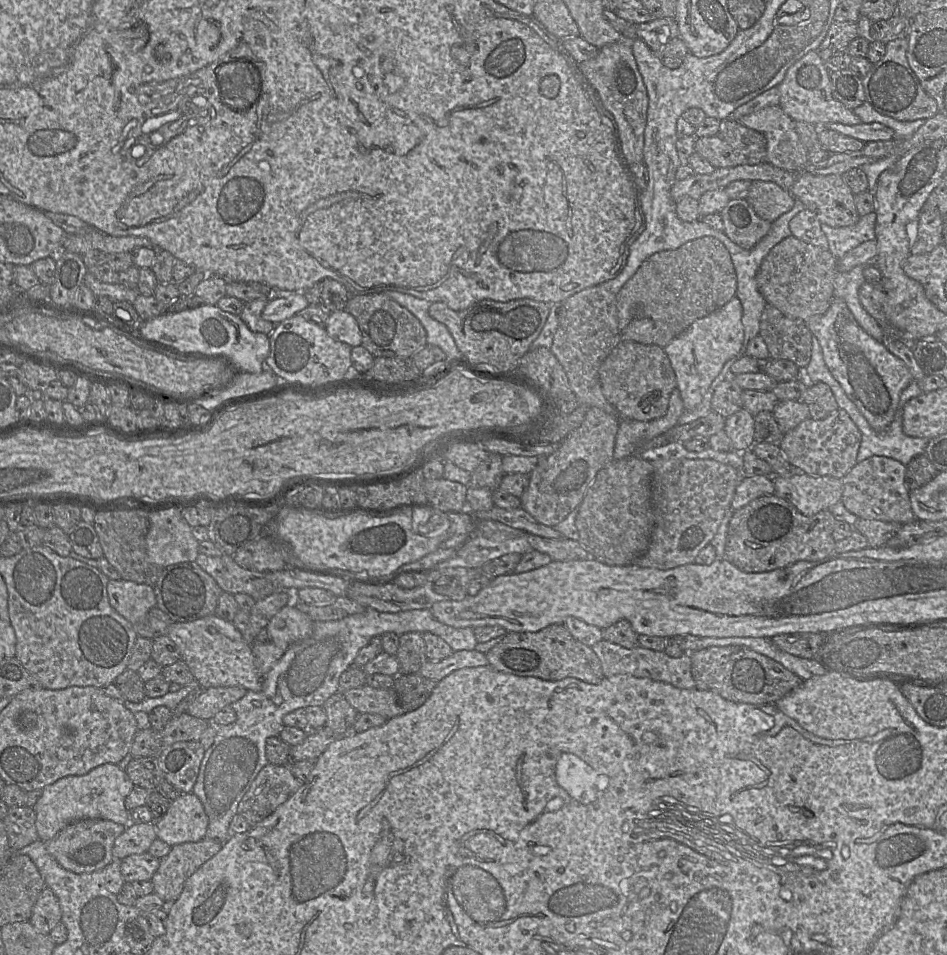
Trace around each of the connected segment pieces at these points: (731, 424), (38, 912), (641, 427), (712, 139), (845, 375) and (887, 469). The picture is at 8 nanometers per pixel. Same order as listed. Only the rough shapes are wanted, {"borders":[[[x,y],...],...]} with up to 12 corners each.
{"borders":[[[744,408],[725,418],[732,450],[754,444],[754,418]],[[44,887],[29,922],[43,934],[62,922],[58,898]],[[679,390],[668,409],[650,421],[621,419],[614,460],[677,425],[683,411]],[[738,120],[696,141],[715,168],[766,161],[765,136]],[[841,298],[805,324],[875,431],[914,380]],[[886,456],[858,462],[841,502],[865,519],[917,519],[906,466]]]}

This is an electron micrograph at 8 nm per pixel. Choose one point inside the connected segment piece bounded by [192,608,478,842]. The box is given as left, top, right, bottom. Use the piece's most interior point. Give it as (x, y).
(308, 673)

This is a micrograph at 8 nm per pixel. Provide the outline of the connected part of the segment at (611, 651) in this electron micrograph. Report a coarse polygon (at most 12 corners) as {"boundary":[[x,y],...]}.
{"boundary":[[591,646],[604,677],[627,674],[696,687],[690,653],[674,658],[642,646]]}

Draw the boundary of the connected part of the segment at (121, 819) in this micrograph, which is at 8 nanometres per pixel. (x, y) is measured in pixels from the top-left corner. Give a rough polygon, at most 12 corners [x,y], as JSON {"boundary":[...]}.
{"boundary":[[113,763],[47,785],[33,807],[39,839],[68,824],[129,825],[134,784]]}

